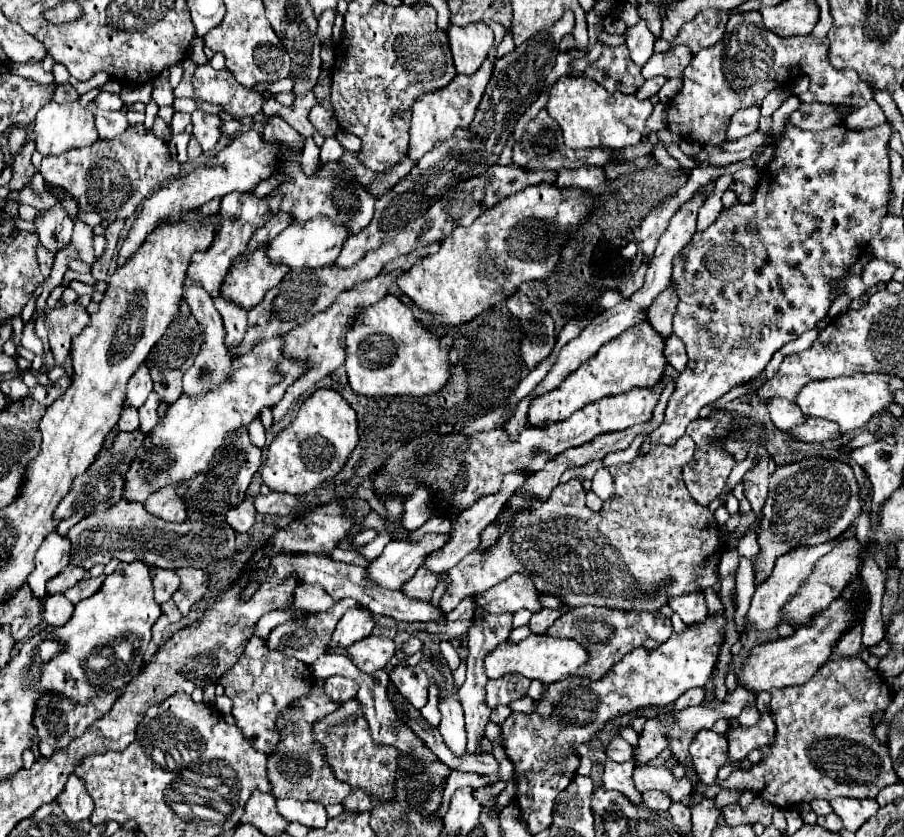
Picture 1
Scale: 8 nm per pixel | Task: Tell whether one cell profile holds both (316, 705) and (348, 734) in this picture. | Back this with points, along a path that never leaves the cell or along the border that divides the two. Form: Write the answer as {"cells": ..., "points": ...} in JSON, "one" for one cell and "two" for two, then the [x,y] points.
{"cells":"two","points":[[341,703],[341,707],[336,709],[334,713],[323,718],[323,721],[316,723],[313,730],[315,740],[323,747],[327,764],[334,771]]}

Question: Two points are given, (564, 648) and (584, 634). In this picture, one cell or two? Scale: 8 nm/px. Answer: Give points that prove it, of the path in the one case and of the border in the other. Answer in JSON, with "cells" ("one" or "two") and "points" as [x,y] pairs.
{"cells":"two","points":[[545,634],[545,636],[552,636],[562,639],[573,639],[574,641],[577,641],[589,653],[590,661]]}

